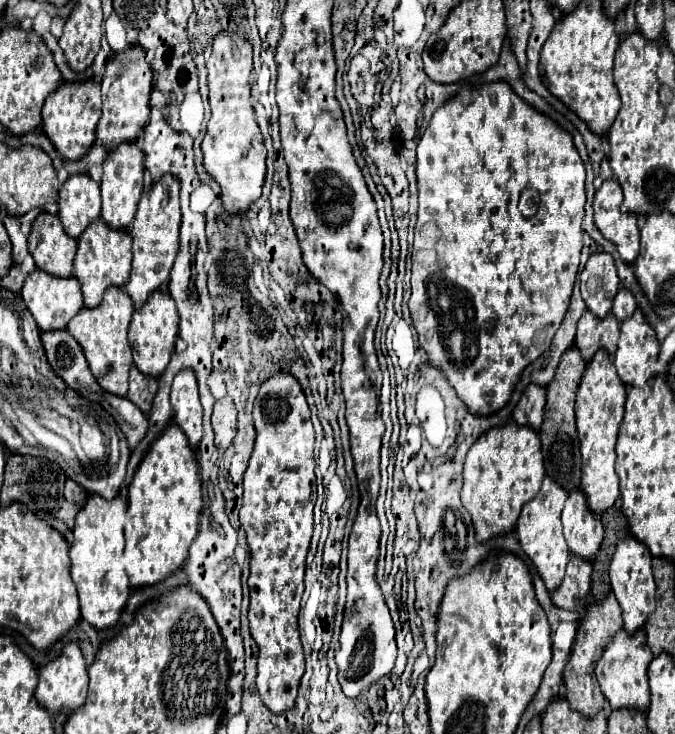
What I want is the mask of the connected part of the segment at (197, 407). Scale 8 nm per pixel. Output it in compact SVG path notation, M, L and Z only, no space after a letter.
M190 369L180 371L174 377L170 403L174 407L174 423L188 437L190 447L198 447L202 439L202 405L198 399L196 375Z

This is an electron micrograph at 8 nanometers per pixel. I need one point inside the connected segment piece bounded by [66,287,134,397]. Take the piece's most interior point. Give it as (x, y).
(101, 332)

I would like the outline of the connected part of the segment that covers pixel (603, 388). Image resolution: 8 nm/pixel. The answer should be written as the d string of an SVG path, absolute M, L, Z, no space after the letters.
M598 351L586 365L576 397L576 427L582 455L582 493L586 495L586 503L594 513L604 513L606 509L610 509L620 495L618 475L614 471L614 445L624 415L624 403L626 387L624 383L620 383L610 355L606 351Z

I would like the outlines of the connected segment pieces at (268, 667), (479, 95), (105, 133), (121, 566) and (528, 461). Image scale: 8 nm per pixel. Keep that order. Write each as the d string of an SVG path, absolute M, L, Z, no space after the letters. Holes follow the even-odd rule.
M278 371L270 375L254 401L256 443L244 473L244 503L240 509L240 525L248 535L250 547L250 633L258 643L258 691L264 705L272 713L284 713L294 707L300 677L304 675L304 649L298 635L298 611L304 593L304 563L314 529L312 509L316 503L316 461L314 461L314 425L310 421L310 407L306 395L292 373Z
M496 81L490 85L482 85L478 89L462 89L456 97L446 101L430 121L430 127L422 135L418 143L418 219L414 227L414 245L412 245L412 295L408 301L412 325L418 331L420 345L428 355L428 365L438 367L456 395L464 401L468 411L476 415L492 415L502 409L510 397L518 381L522 379L524 369L536 361L552 343L570 303L570 295L576 283L576 271L580 265L582 251L582 217L584 217L584 163L572 143L572 137L560 129L552 119L538 113L534 107L524 103L508 83ZM524 189L534 189L538 193L538 211L532 217L522 217L518 213L518 201Z
M132 47L130 51L108 59L106 75L102 79L102 117L96 129L98 141L106 151L114 151L118 145L136 141L142 129L148 123L150 115L150 91L152 91L152 67L146 61L146 53L140 47Z
M90 495L86 507L76 517L74 543L70 545L70 574L78 589L82 619L88 621L94 629L106 629L116 625L130 597L130 583L124 561L126 549L124 525L126 525L126 503L120 497L108 501L100 495Z
M508 423L480 435L464 461L462 503L472 517L476 539L486 543L496 535L506 535L516 527L520 511L528 499L536 497L544 479L540 439L534 429Z

